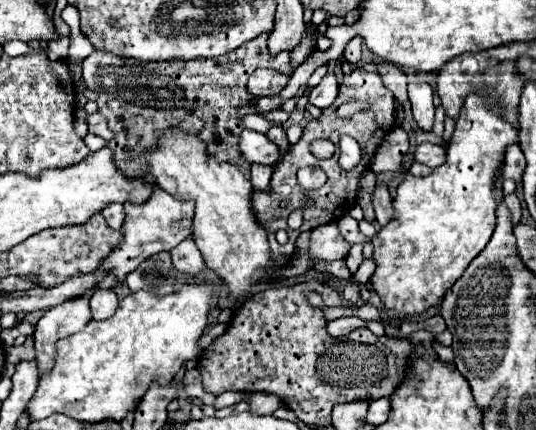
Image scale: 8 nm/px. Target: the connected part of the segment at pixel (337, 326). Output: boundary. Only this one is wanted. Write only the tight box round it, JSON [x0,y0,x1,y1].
[327,316,367,338]

